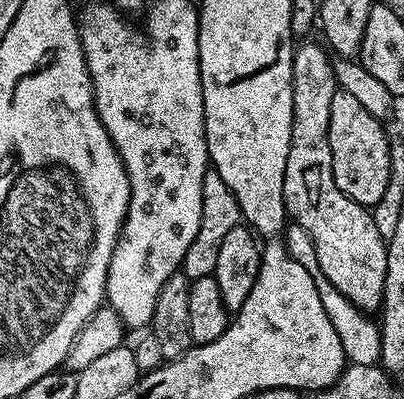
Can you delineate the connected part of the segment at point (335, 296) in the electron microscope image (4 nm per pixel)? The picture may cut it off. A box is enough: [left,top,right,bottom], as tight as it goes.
[283,223,381,365]

